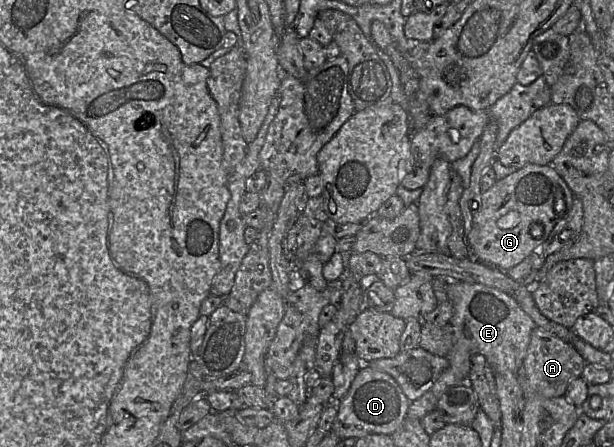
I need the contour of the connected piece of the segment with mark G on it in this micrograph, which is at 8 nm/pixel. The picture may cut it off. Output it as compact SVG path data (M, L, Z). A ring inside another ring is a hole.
M528 164L497 180L487 191L481 193L480 199L480 207L473 214L473 226L466 238L471 256L507 273L540 248L557 222L570 211L574 194L551 165ZM536 223L543 226L543 235L539 237L530 233L531 226Z

